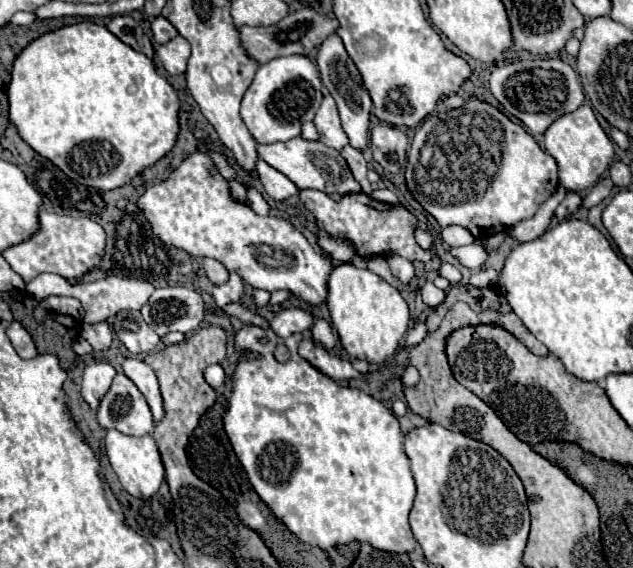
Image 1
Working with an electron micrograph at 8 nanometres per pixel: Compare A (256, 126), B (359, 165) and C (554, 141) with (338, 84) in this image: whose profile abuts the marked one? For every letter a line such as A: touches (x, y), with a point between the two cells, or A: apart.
A: touches (319, 75)
B: touches (355, 148)
C: apart

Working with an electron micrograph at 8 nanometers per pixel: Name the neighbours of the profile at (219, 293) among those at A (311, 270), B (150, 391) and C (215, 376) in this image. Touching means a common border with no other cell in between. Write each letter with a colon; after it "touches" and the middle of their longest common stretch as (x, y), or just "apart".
A: touches (238, 274)
B: apart
C: apart

